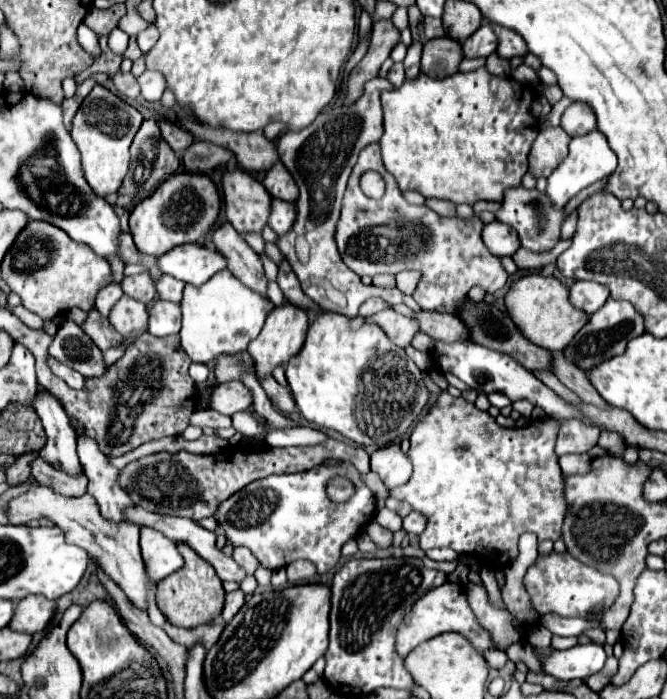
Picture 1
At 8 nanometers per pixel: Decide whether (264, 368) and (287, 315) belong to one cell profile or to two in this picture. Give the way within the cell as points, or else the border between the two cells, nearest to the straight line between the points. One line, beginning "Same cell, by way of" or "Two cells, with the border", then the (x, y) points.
Same cell, by way of (269, 340)

